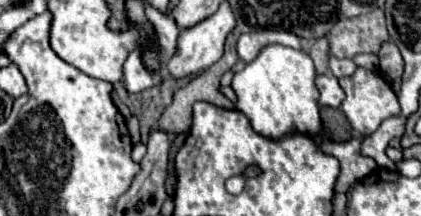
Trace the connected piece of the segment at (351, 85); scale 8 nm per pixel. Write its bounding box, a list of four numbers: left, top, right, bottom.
[340,68,400,136]

